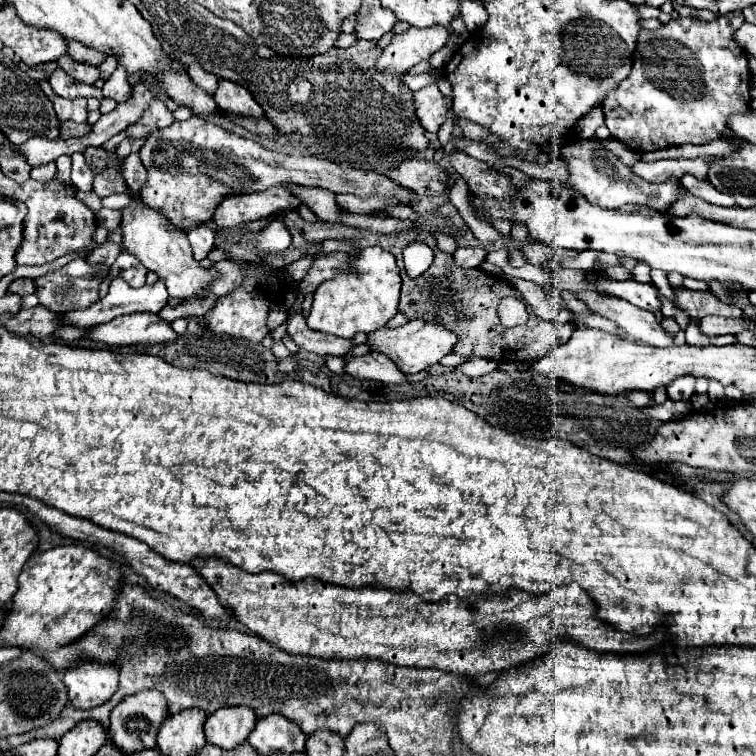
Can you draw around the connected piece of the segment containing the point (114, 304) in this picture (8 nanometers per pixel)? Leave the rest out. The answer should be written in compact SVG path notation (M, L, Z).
M113 279L109 293L93 303L87 309L69 311L63 315L65 323L71 323L75 327L95 327L99 323L107 323L115 317L129 315L129 313L141 313L151 311L159 313L163 305L167 305L169 293L167 287L163 287L163 279L155 281L153 285L145 285L139 289L127 287L123 279Z

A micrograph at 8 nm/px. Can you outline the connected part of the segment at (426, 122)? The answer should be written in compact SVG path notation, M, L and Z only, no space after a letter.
M435 83L415 91L415 111L425 131L437 133L439 127L445 123L449 109L451 101L437 89Z

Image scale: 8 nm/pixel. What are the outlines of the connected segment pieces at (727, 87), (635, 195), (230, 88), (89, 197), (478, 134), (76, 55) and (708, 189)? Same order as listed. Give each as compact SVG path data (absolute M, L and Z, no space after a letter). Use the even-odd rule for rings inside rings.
M733 11L731 15L721 15L719 19L707 23L679 17L657 31L643 29L637 41L631 75L615 91L611 91L603 103L605 125L611 131L611 137L629 151L637 153L649 153L683 143L697 145L725 139L731 133L727 119L737 115L737 111L749 111L751 101L751 73L747 67L747 53L731 39L731 35L743 23L743 13Z
M595 139L569 141L569 147L565 147L563 153L559 153L557 157L561 157L567 163L567 171L569 171L567 183L571 183L575 191L583 191L583 197L589 203L599 205L599 207L617 209L623 205L643 205L655 211L665 211L679 197L677 179L671 179L665 183L649 183L641 179L639 175L635 175L631 167L621 163L621 159L613 151L609 151Z
M221 79L219 89L213 93L215 103L229 113L237 113L243 117L263 117L263 109L259 107L259 103L255 103L253 95L239 83L231 83L227 79Z
M75 191L77 199L81 199L93 213L97 213L101 209L101 199L91 191L91 193L83 193L83 191Z
M459 118L459 126L463 131L463 135L469 139L477 141L485 141L488 136L488 130L482 126L472 123L471 121Z
M69 41L69 55L75 59L75 61L85 61L85 63L93 63L93 65L99 65L105 61L107 55L99 55L99 51L91 51L91 47L83 47L83 43L75 43L75 41Z
M684 175L682 177L682 185L689 193L705 199L709 203L723 207L736 205L735 200L728 193L721 193L711 183L699 181L692 175Z

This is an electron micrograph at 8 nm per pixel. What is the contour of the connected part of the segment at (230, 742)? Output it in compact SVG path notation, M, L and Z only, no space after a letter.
M247 705L221 707L215 713L211 713L205 721L207 743L221 749L235 749L249 737L255 723L257 715Z

